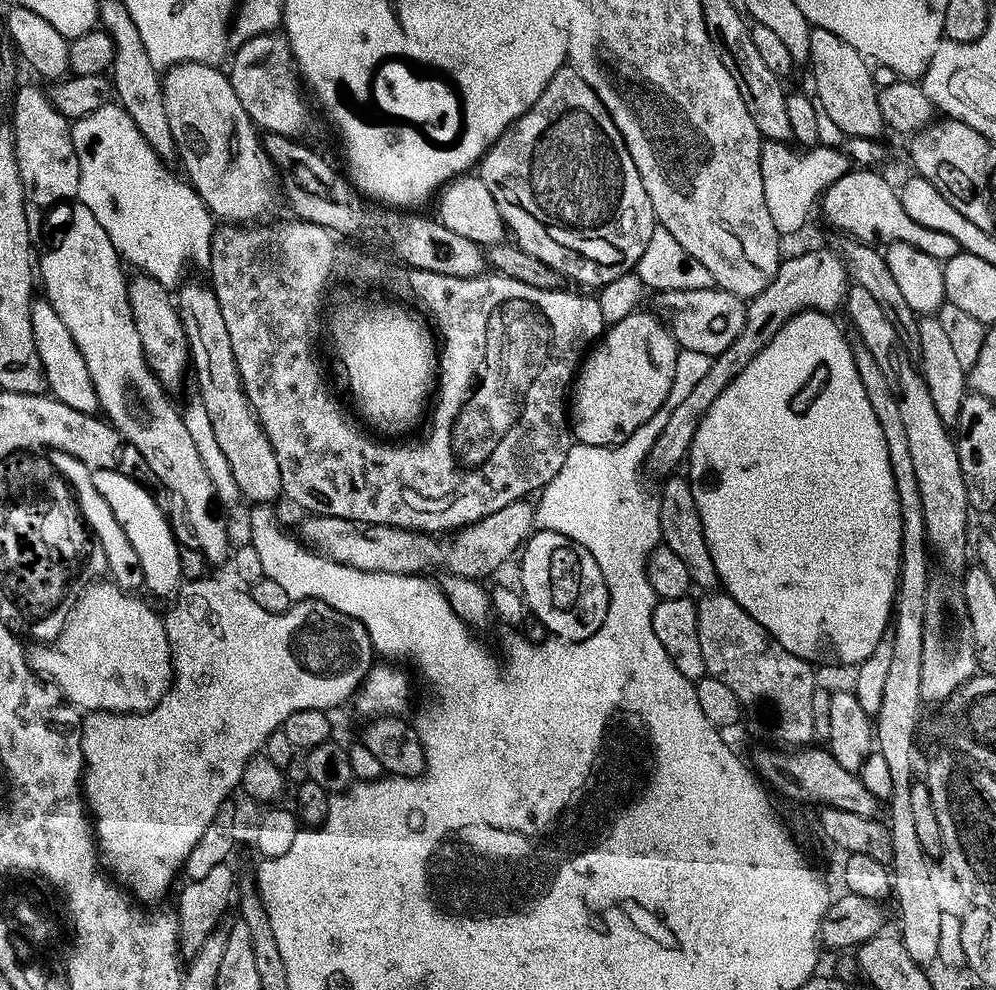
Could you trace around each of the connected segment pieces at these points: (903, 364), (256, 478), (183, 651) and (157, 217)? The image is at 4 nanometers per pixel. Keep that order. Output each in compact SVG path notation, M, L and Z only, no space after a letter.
M852 284L846 297L847 308L848 314L852 318L852 324L856 327L858 340L869 348L877 362L879 374L884 375L884 380L888 383L887 391L897 398L899 413L902 414L903 425L906 426L906 435L909 439L914 473L917 474L918 490L921 492L927 535L933 545L936 543L936 548L940 551L945 566L949 568L947 571L949 573L956 572L952 574L963 573L970 560L970 540L968 544L970 509L966 498L966 482L962 482L962 466L958 466L958 450L953 433L950 431L949 425L944 424L942 418L938 416L938 412L934 408L934 401L930 398L930 391L928 391L927 384L921 376L919 367L913 361L911 364L907 354L900 349L902 347L900 336L896 333L896 328L890 322L890 318L886 318L882 306L878 306L878 302L874 302L873 296L867 290L862 290L862 286Z
M190 280L179 285L178 311L188 339L192 372L194 376L196 374L200 390L199 401L210 418L215 441L226 454L241 495L254 504L275 503L274 500L283 495L277 455L246 398L234 358L234 346L230 346L230 334L222 318L222 306L218 306L218 298L207 283Z
M192 578L187 582L180 584L178 591L175 593L174 599L171 601L171 603L173 602L172 609L169 610L168 616L165 615L163 617L164 629L168 635L168 641L172 644L172 670L174 673L172 687L168 689L166 695L164 695L156 703L156 705L149 710L149 712L117 715L115 718L109 719L112 721L109 722L108 728L85 727L80 738L80 745L84 747L84 763L86 765L86 771L82 781L82 792L86 797L86 804L90 809L91 819L94 821L95 845L98 849L99 859L102 861L103 867L107 869L109 873L111 873L110 871L113 872L111 875L115 877L121 885L124 885L126 888L128 886L132 890L133 893L131 892L131 895L133 897L138 896L142 900L158 900L167 892L168 887L172 884L172 879L176 876L176 872L178 876L178 873L181 869L183 869L187 856L190 854L195 844L199 842L199 839L202 838L203 832L208 826L210 826L212 820L215 818L216 812L220 808L220 804L233 795L233 793L231 793L232 791L235 793L237 789L239 789L240 779L242 778L242 770L246 766L246 762L251 756L257 755L257 753L265 747L267 740L270 738L271 732L283 726L286 722L286 718L290 718L290 714L294 714L295 712L311 712L313 710L329 710L328 708L334 707L335 704L342 703L348 695L349 699L349 697L351 697L353 693L359 689L360 685L364 683L370 669L374 664L374 661L372 661L372 656L374 657L374 645L372 642L372 636L366 630L366 626L362 626L362 622L358 622L352 616L347 616L344 613L340 613L337 608L331 608L329 604L324 604L320 600L298 600L288 607L288 609L286 609L282 614L270 614L270 610L262 610L262 606L258 606L258 602L254 602L251 591L245 590L243 587L237 586L235 583L232 583L233 585L223 584L220 580L200 579L201 578Z
M106 103L94 110L94 114L86 114L81 120L75 121L72 124L72 141L80 167L79 203L84 204L86 210L94 214L94 218L98 218L102 230L110 234L110 242L120 257L169 290L175 289L185 279L184 271L191 260L196 264L209 263L214 231L212 213L191 184L179 175L176 177L174 173L168 172L169 165L156 155L146 138L142 138L138 126L134 126L130 114L126 114L119 103Z

